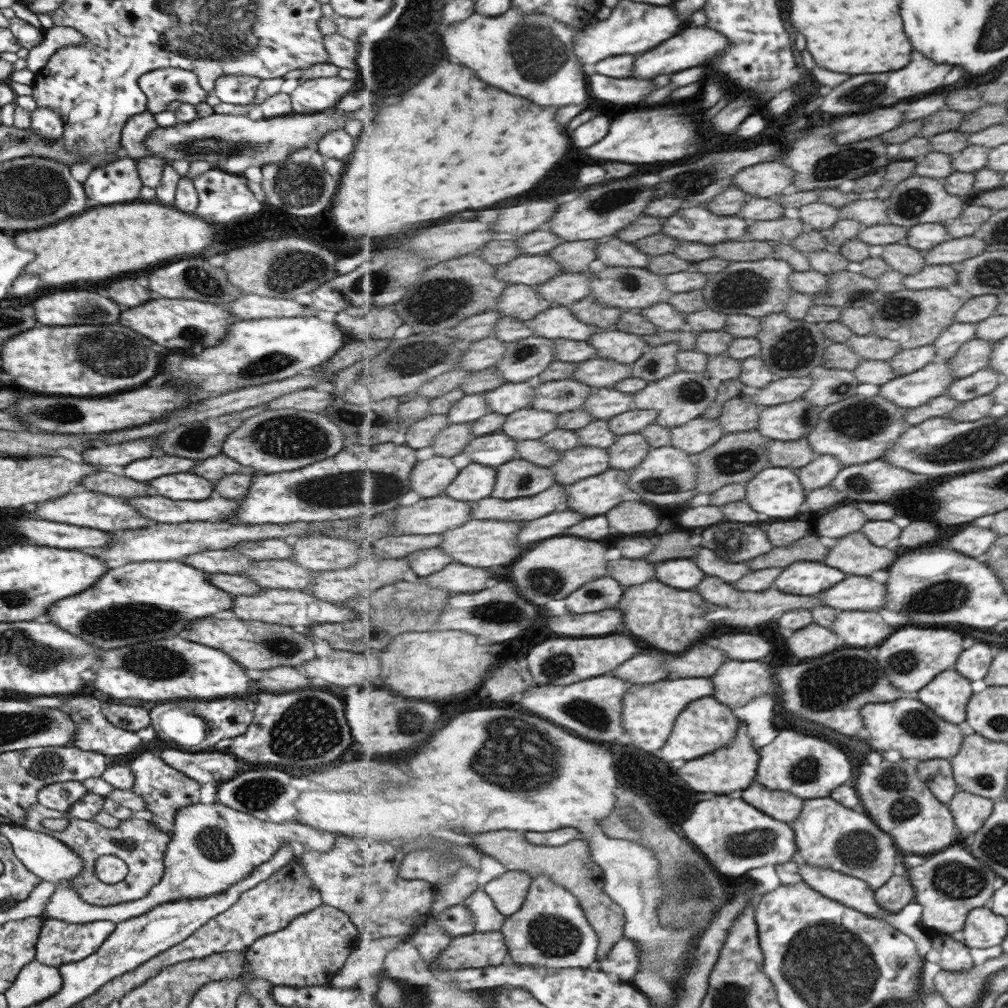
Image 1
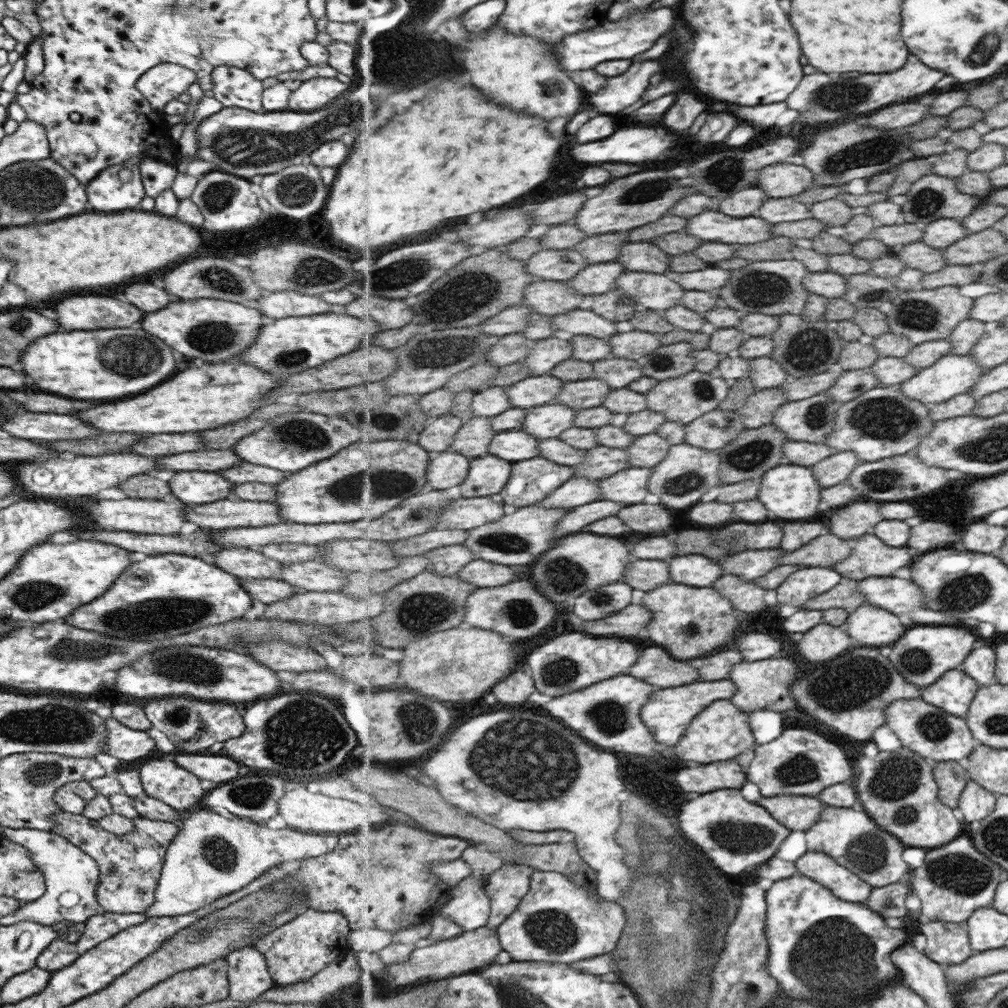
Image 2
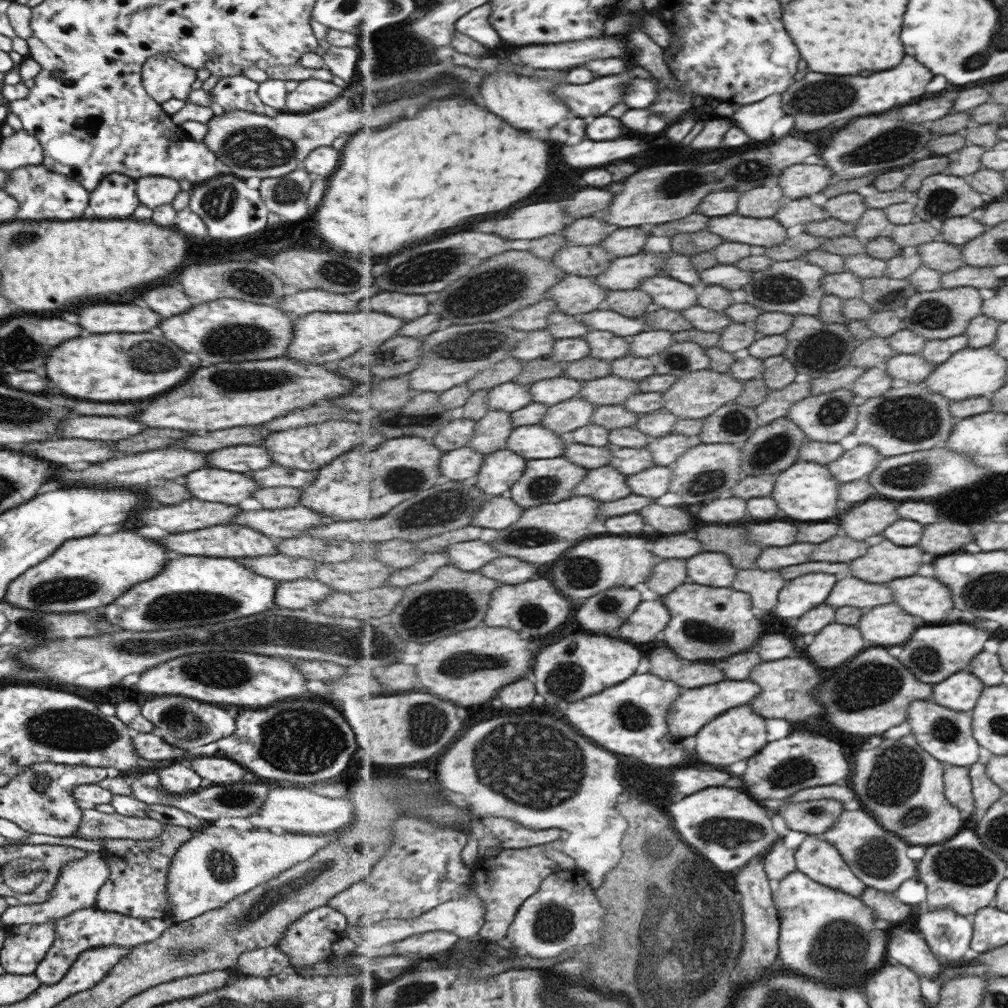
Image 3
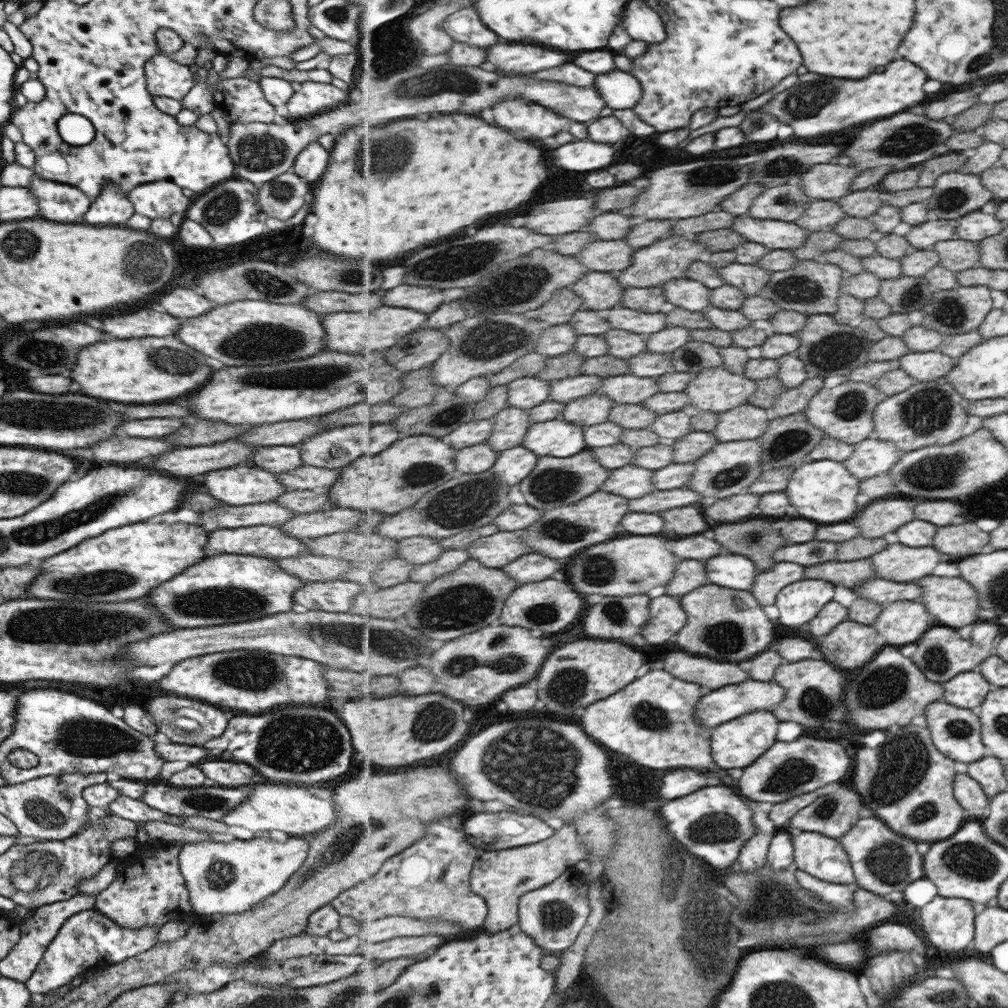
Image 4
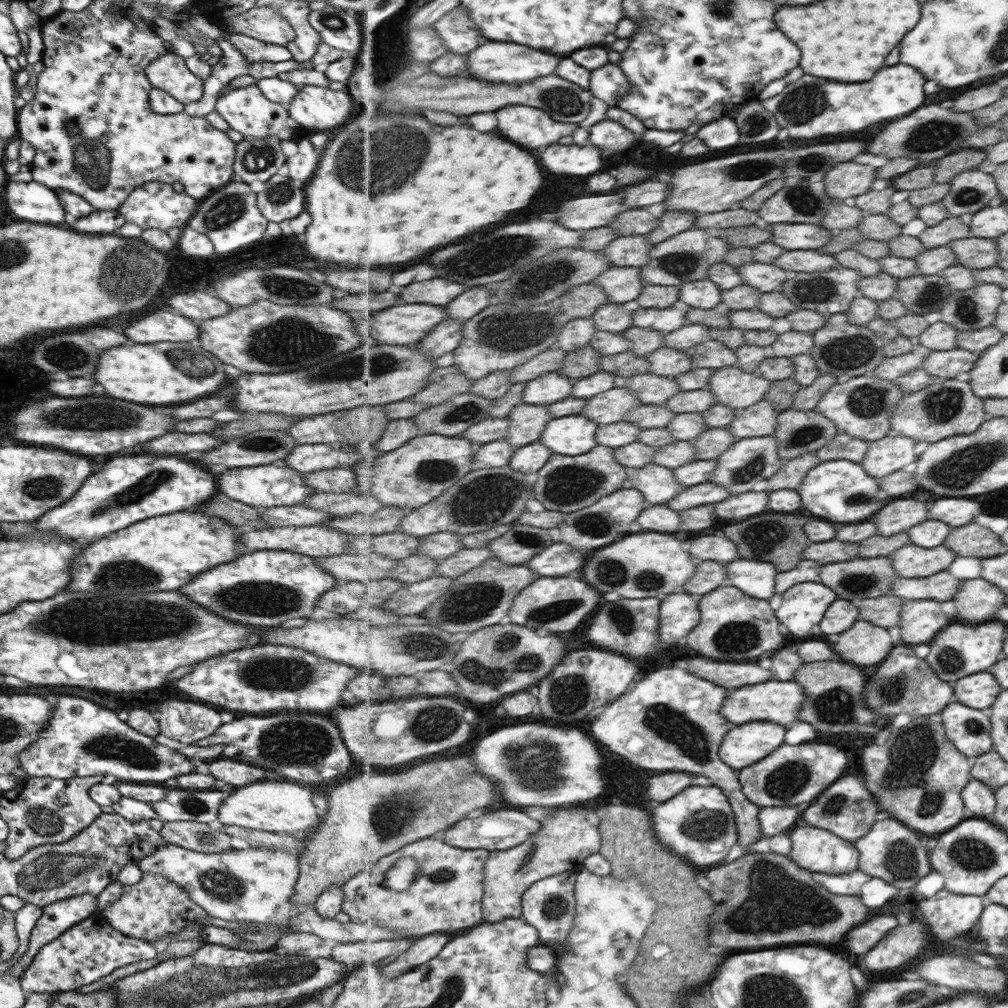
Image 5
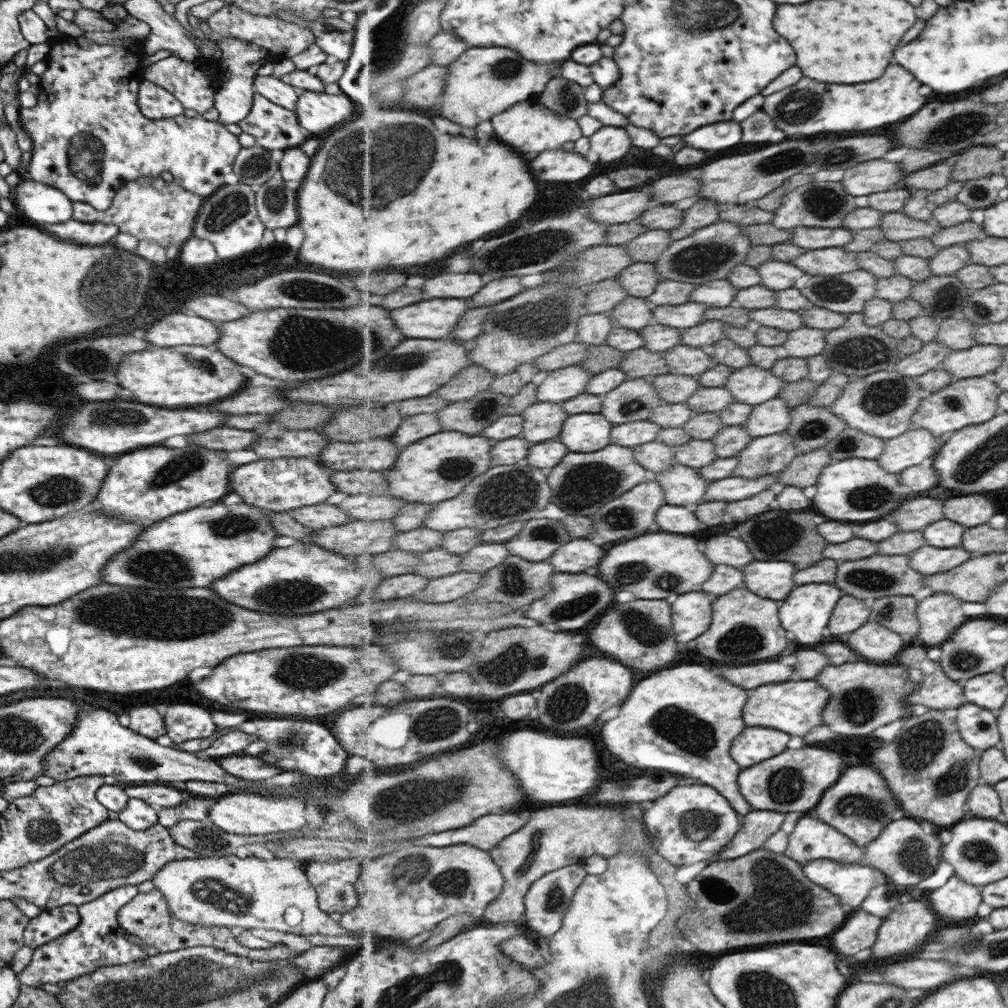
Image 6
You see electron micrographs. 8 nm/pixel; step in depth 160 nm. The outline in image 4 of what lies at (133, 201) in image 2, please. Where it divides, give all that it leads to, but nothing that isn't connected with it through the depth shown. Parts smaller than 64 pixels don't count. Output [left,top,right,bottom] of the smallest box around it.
[85,183,134,226]

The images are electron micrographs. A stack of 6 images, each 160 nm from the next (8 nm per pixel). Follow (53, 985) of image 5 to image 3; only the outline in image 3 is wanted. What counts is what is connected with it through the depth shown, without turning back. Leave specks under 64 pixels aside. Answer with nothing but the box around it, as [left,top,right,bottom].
[32,908,173,984]

